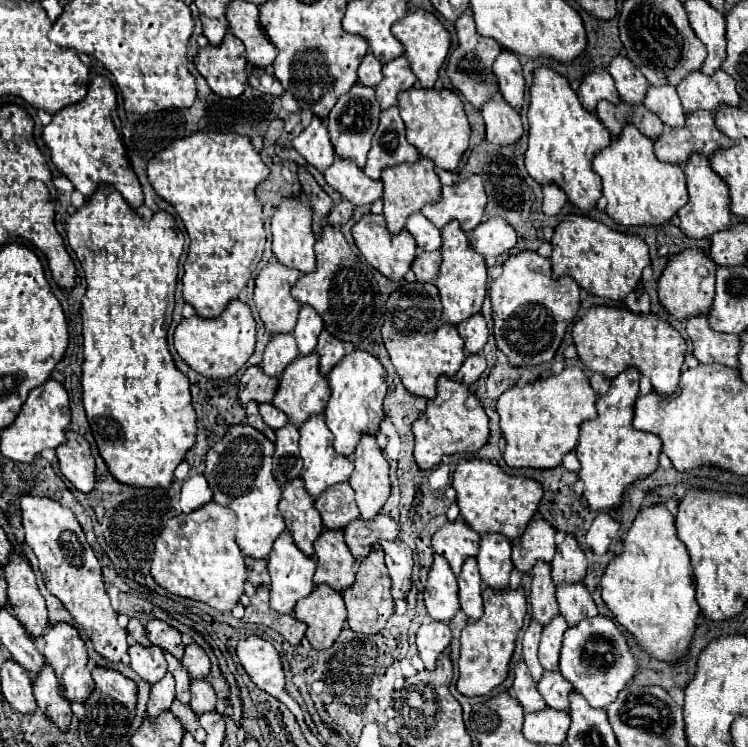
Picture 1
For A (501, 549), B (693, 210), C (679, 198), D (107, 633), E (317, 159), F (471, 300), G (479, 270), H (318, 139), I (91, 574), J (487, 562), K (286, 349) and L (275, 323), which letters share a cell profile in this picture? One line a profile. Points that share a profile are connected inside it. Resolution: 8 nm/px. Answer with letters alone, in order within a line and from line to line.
A J
B
C
D I
E H
F G
K
L

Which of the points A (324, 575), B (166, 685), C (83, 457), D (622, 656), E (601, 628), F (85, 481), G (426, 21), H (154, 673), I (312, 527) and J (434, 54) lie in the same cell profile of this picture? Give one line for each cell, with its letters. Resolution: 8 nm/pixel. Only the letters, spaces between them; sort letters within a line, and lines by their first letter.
A
B
C F
D E
G J
H
I

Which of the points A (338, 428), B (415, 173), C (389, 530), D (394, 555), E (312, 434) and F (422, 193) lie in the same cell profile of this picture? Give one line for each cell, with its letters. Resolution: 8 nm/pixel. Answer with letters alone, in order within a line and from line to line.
A
B F
C
D
E

